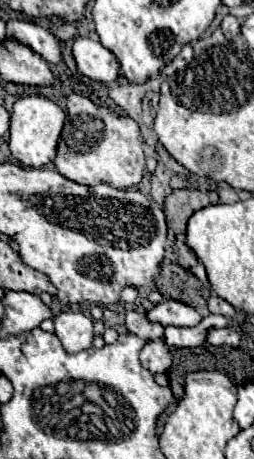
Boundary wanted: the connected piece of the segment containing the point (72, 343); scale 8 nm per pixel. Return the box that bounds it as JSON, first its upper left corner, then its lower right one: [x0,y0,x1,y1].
[54,312,92,354]

